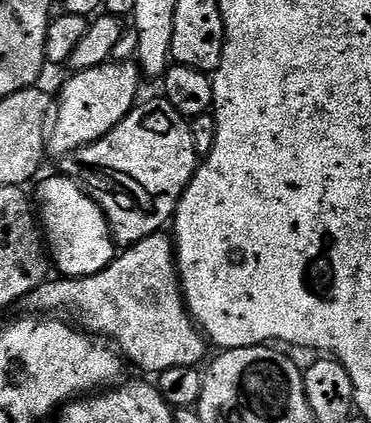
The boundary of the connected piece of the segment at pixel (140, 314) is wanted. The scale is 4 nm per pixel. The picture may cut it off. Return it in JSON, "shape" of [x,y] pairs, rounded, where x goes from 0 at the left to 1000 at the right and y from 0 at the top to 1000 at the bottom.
{"shape":[[[429,548],[342,579],[278,641],[261,643],[259,650],[202,660],[159,655],[154,664],[127,662],[86,693],[73,695],[65,707],[65,723],[81,730],[73,735],[100,738],[113,747],[189,747],[178,742],[199,740],[213,752],[208,759],[245,792],[294,804],[348,863],[353,856],[356,863],[396,875],[407,889],[437,884],[453,870],[534,865],[555,837],[558,801],[534,778],[534,764],[515,752],[501,728],[501,707],[491,702],[491,669],[480,662],[480,622],[456,551]]]}

